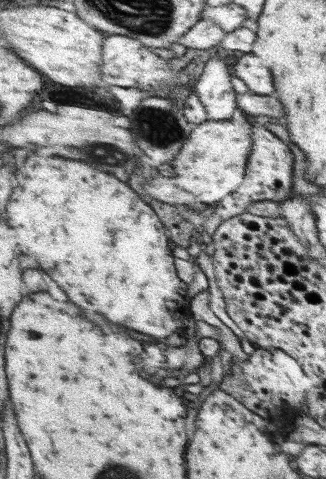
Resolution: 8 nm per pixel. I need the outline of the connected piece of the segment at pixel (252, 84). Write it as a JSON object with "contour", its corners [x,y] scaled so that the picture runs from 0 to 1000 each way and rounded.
{"contour":[[[748,111],[727,123],[715,144],[770,194],[804,200],[850,196],[837,148],[782,111]]]}

